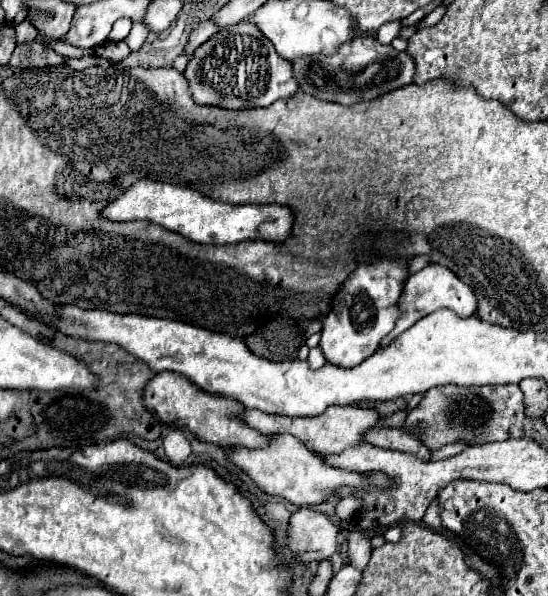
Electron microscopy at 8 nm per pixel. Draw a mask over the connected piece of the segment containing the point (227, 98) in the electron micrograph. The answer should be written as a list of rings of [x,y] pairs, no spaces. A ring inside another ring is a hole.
[[[254,22],[234,24],[214,34],[208,42],[204,42],[194,52],[194,58],[186,68],[186,78],[190,84],[190,94],[198,104],[212,104],[232,110],[266,108],[278,98],[288,98],[298,90],[292,64],[276,54],[272,42],[256,28]],[[248,62],[252,62],[252,74],[246,72],[246,76],[240,76],[240,68],[246,70]],[[250,78],[252,78],[252,88],[246,88],[250,86]]]

